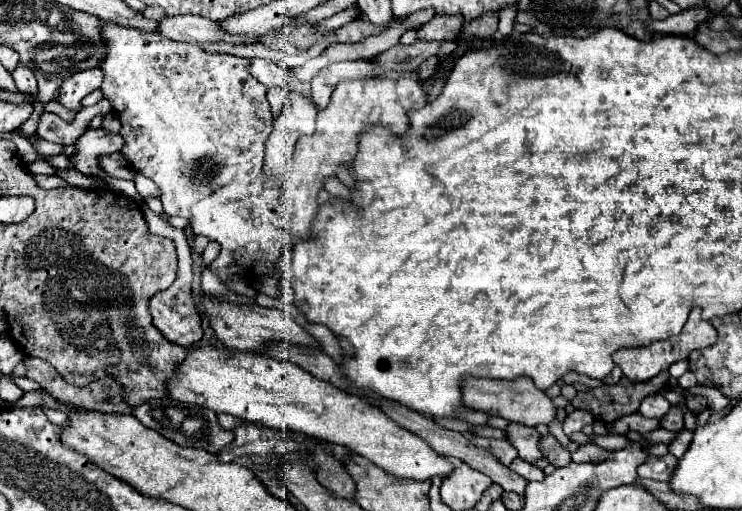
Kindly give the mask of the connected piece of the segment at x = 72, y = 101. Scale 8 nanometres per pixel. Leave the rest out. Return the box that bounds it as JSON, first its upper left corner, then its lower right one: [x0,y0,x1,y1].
[57,68,103,112]

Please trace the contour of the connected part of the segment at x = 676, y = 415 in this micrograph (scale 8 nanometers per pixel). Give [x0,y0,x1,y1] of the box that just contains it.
[661,406,687,432]

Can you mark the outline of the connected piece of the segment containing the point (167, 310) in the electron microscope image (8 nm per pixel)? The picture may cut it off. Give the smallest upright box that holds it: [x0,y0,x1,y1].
[141,206,203,346]

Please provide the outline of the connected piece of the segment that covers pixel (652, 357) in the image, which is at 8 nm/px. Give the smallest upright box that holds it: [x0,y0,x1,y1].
[613,308,717,382]

